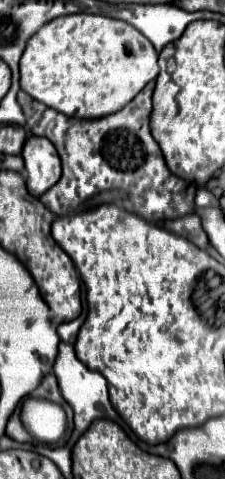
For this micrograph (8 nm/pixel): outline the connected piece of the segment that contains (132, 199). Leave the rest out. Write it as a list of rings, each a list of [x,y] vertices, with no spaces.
[[[149,82],[143,92],[137,94],[135,102],[123,110],[109,114],[99,120],[75,120],[45,104],[33,100],[29,94],[19,92],[19,104],[27,118],[27,126],[35,136],[43,136],[53,142],[63,158],[61,180],[41,196],[41,202],[57,216],[75,214],[79,206],[97,196],[103,190],[123,190],[125,198],[121,206],[133,214],[139,214],[147,222],[163,218],[179,218],[189,214],[195,198],[195,186],[169,172],[159,144],[153,140],[149,130],[151,96],[155,82]]]

